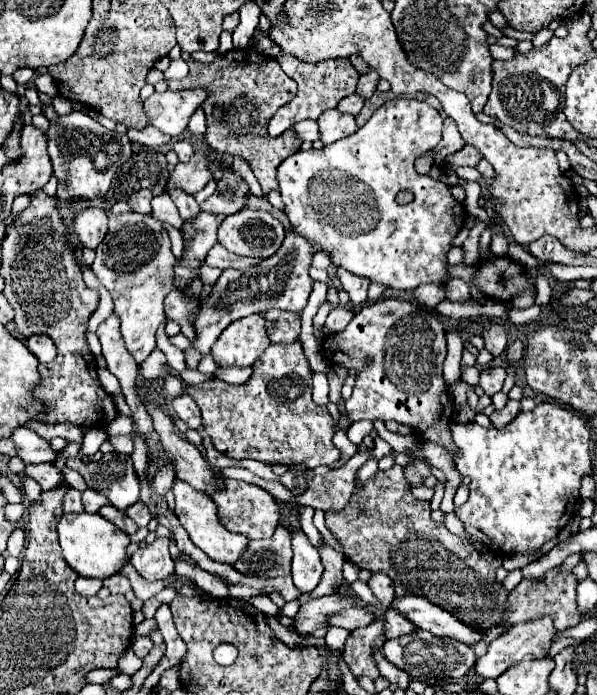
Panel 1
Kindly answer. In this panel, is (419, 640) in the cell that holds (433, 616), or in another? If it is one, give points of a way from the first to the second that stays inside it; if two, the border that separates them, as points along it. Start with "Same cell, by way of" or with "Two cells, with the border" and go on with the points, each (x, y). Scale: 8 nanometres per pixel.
Two cells, with the border (419, 630), (429, 631), (432, 635), (437, 635), (438, 637), (456, 639), (456, 641), (461, 641), (472, 648)

